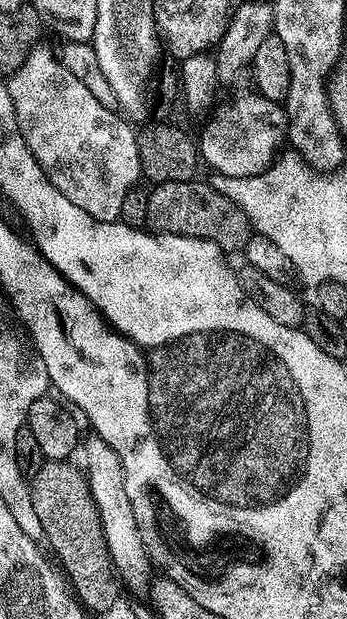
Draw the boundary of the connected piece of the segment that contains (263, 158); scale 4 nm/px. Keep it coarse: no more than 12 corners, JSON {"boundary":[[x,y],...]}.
{"boundary":[[220,102],[197,135],[227,179],[268,171],[287,138],[284,104]]}

